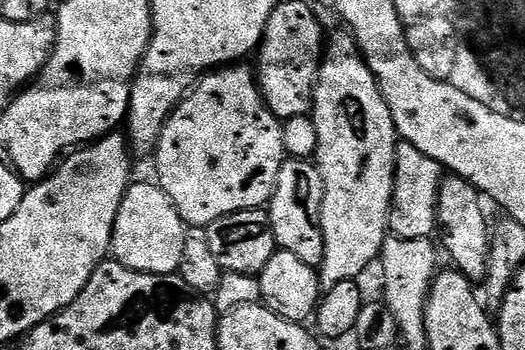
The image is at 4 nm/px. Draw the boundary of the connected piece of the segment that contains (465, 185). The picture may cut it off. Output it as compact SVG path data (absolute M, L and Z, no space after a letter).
M455 176L445 177L440 183L440 191L438 192L438 204L436 205L436 224L439 233L444 233L444 250L452 257L451 265L459 270L461 274L468 277L469 282L480 284L488 277L488 257L492 251L492 240L490 237L490 222L488 226L488 218L484 215L484 202L479 190L475 186L471 186L465 178L457 178Z

